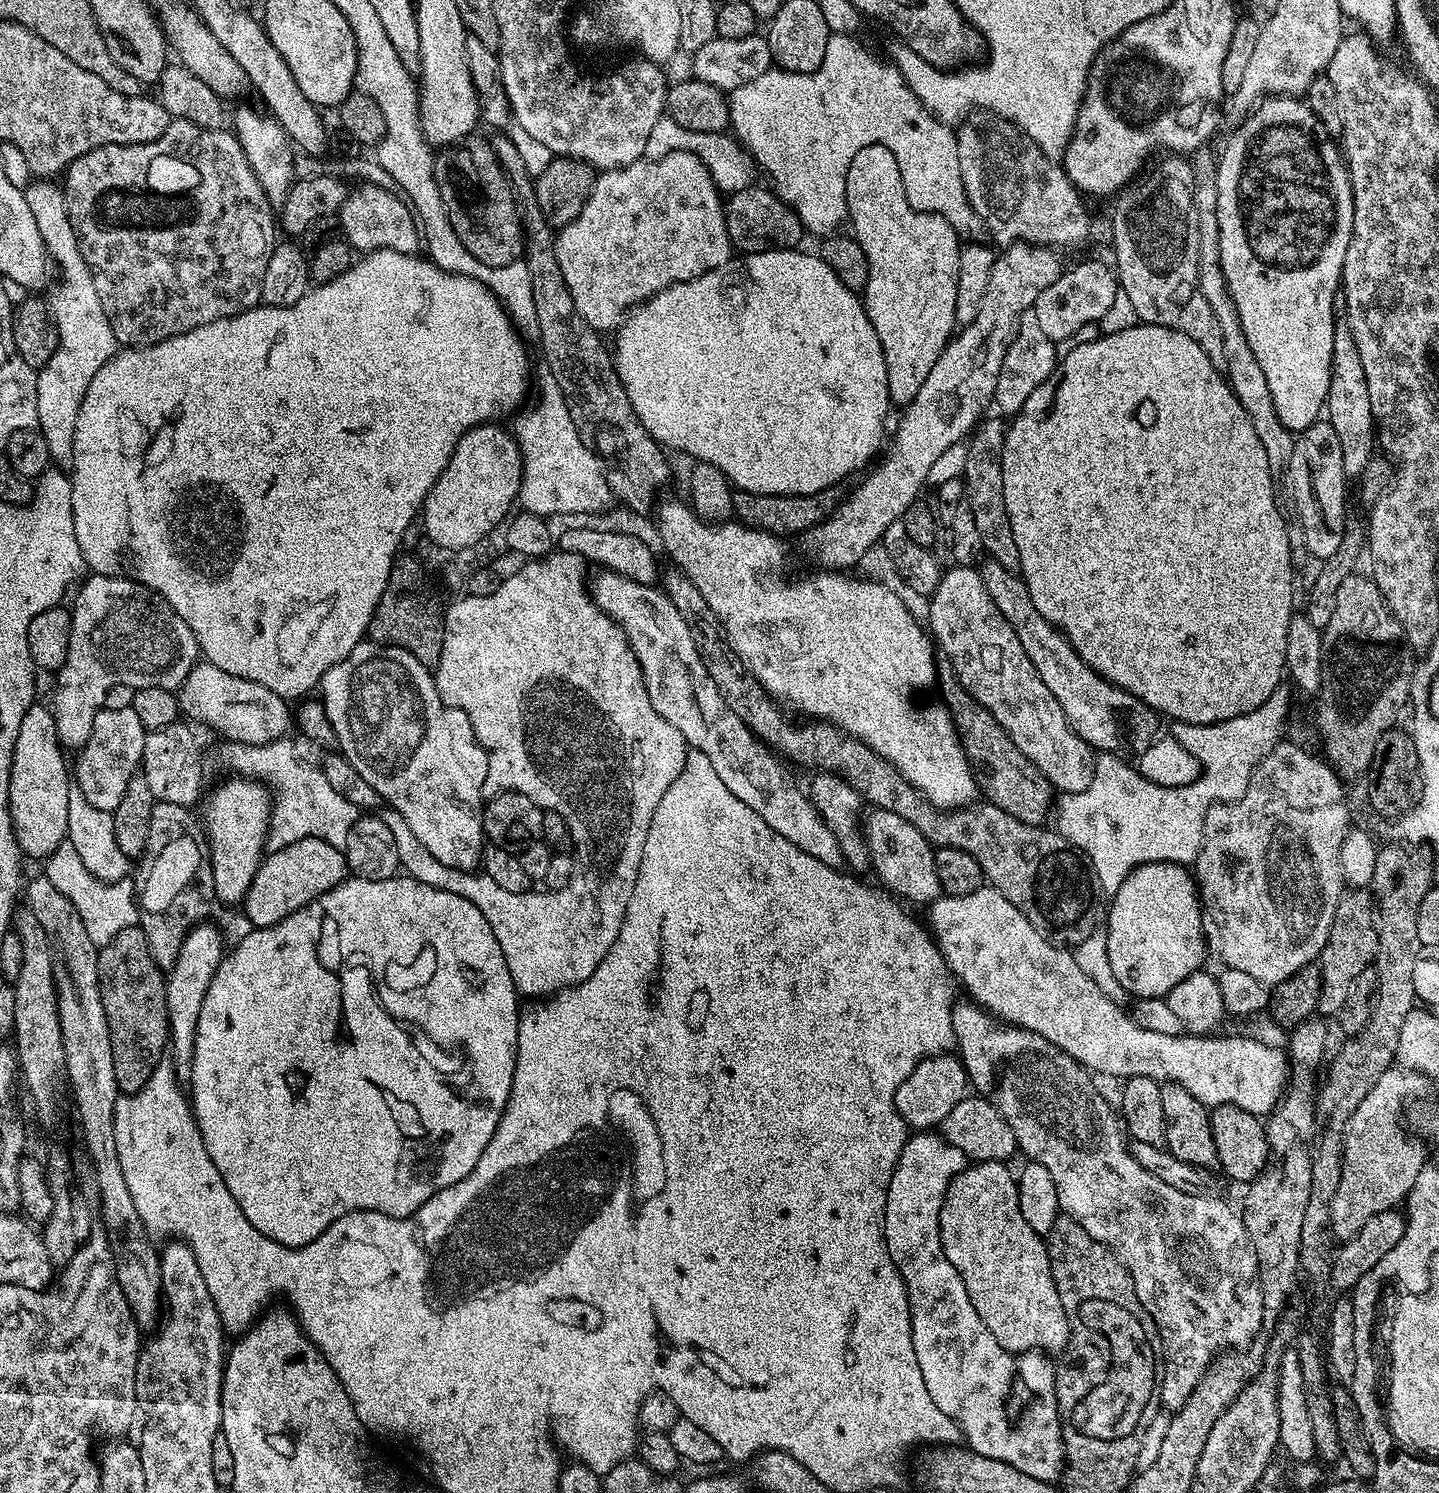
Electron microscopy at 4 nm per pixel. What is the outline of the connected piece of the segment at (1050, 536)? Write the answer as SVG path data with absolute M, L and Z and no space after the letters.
M1135 324L1130 330L1118 330L1118 334L1109 336L1100 334L1094 342L1080 344L1070 354L1059 357L1056 369L1030 394L1026 400L1026 406L1011 417L1004 433L1004 445L1002 446L1002 494L1006 498L1006 514L1010 518L1010 530L1014 534L1014 543L1018 545L1018 558L1020 559L1019 575L1024 585L1030 590L1030 598L1034 598L1034 607L1046 622L1050 622L1070 642L1070 646L1097 672L1103 680L1117 684L1122 690L1134 694L1144 704L1149 704L1161 717L1169 716L1169 721L1182 724L1213 724L1214 722L1226 722L1230 718L1238 718L1242 714L1250 714L1250 710L1258 710L1270 694L1274 694L1276 688L1281 687L1285 679L1286 669L1286 630L1290 626L1290 618L1294 615L1292 608L1292 555L1290 554L1290 542L1286 522L1278 514L1278 506L1274 506L1274 490L1270 486L1270 466L1266 462L1266 450L1262 447L1262 441L1258 434L1254 434L1254 426L1250 418L1246 418L1246 410L1242 410L1242 402L1232 392L1227 379L1222 375L1221 369L1216 368L1210 358L1194 342L1194 338L1186 338L1178 330L1170 330L1166 326L1157 324Z

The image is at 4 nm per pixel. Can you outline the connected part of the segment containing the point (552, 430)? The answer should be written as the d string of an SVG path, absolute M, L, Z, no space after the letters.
M550 375L541 376L540 393L537 394L532 408L525 407L515 417L517 420L514 435L516 444L520 448L520 457L524 463L520 479L519 507L525 512L533 512L542 517L556 514L607 512L613 507L614 497L604 477L604 466L601 464L599 456L586 443L585 437L578 434L574 422L570 418L570 410L566 410L562 390L558 390L558 382L554 382L554 378Z

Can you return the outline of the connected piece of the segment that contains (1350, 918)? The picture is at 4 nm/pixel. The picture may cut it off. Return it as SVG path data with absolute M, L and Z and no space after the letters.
M1352 888L1340 897L1334 910L1334 922L1330 922L1330 934L1326 946L1318 957L1322 974L1321 993L1318 994L1317 1013L1324 1018L1336 1018L1350 995L1350 986L1367 968L1373 967L1378 950L1376 929L1376 905L1371 891Z

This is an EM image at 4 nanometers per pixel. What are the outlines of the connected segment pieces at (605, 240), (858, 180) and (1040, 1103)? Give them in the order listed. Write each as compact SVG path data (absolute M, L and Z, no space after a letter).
M689 152L666 154L666 158L658 158L657 160L641 158L625 168L609 168L601 171L597 175L596 184L592 188L586 206L582 206L582 214L578 214L578 218L574 218L574 222L570 222L566 227L559 229L556 236L558 266L562 266L562 278L566 278L566 286L570 290L570 298L574 298L574 306L578 310L578 314L582 314L584 321L591 328L595 328L597 332L601 334L611 333L621 323L625 314L631 312L636 305L649 300L654 294L666 290L671 284L681 284L687 280L693 280L710 270L721 268L723 264L729 263L733 259L734 249L730 234L726 230L724 206L725 201L722 199L722 193L710 178L706 166L697 156Z
M881 144L862 146L862 150L850 158L850 170L846 170L846 206L850 224L852 220L851 231L862 246L868 263L868 281L862 299L868 321L878 334L878 342L886 358L887 399L893 405L906 406L914 394L918 394L922 382L926 382L926 374L934 370L934 362L938 362L944 347L957 331L958 254L962 241L946 218L937 212L919 212L910 206L898 162L894 154Z
M975 1002L967 1003L953 1003L952 1029L956 1035L955 1047L957 1049L960 1048L958 1059L964 1065L969 1085L979 1095L991 1100L993 1106L1002 1114L1002 1118L1006 1118L1006 1122L1010 1122L1010 1130L1014 1130L1017 1149L1021 1153L1025 1152L1028 1155L1027 1159L1031 1163L1041 1164L1046 1166L1046 1170L1050 1170L1050 1178L1054 1178L1054 1187L1058 1189L1058 1202L1060 1203L1061 1213L1069 1216L1071 1220L1077 1220L1086 1230L1086 1234L1090 1234L1095 1240L1102 1242L1108 1247L1124 1263L1130 1278L1134 1278L1134 1290L1138 1294L1138 1302L1142 1302L1142 1306L1146 1306L1150 1318L1154 1318L1160 1341L1164 1347L1162 1353L1162 1375L1160 1378L1161 1405L1165 1409L1170 1408L1169 1410L1180 1409L1186 1400L1190 1398L1194 1386L1198 1386L1198 1382L1206 1374L1206 1370L1211 1368L1217 1357L1221 1355L1222 1349L1220 1347L1224 1347L1224 1350L1240 1350L1243 1349L1240 1348L1243 1344L1244 1347L1251 1345L1252 1341L1257 1339L1259 1332L1256 1331L1261 1331L1264 1322L1264 1303L1262 1302L1262 1290L1260 1289L1258 1258L1254 1254L1254 1246L1246 1234L1243 1215L1237 1209L1235 1212L1226 1201L1219 1200L1219 1195L1195 1196L1194 1194L1182 1194L1182 1190L1174 1190L1174 1186L1166 1186L1166 1182L1154 1178L1154 1174L1150 1174L1150 1170L1142 1170L1142 1166L1138 1166L1138 1162L1132 1157L1125 1137L1123 1135L1120 1137L1108 1125L1114 1123L1115 1120L1117 1123L1118 1120L1113 1105L1112 1108L1108 1105L1107 1098L1096 1089L1096 1084L1092 1081L1095 1079L1089 1075L1077 1060L1070 1058L1062 1050L1058 1050L1058 1046L1054 1046L1054 1042L1046 1042L1046 1038L1042 1038L1033 1032L1028 1032L1025 1028L1001 1026L979 1004Z

